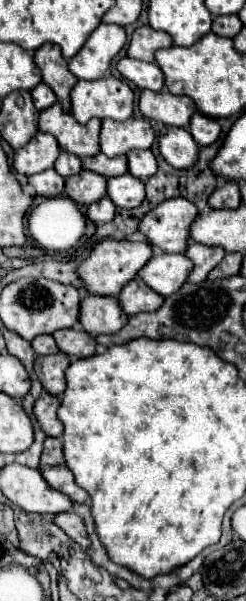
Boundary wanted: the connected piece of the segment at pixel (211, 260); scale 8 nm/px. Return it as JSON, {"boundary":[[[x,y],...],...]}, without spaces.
{"boundary":[[[191,242],[185,254],[195,264],[195,268],[189,274],[189,280],[187,282],[197,284],[197,282],[203,282],[207,278],[207,274],[223,260],[225,250],[221,250],[219,246],[197,246],[197,242]]]}

